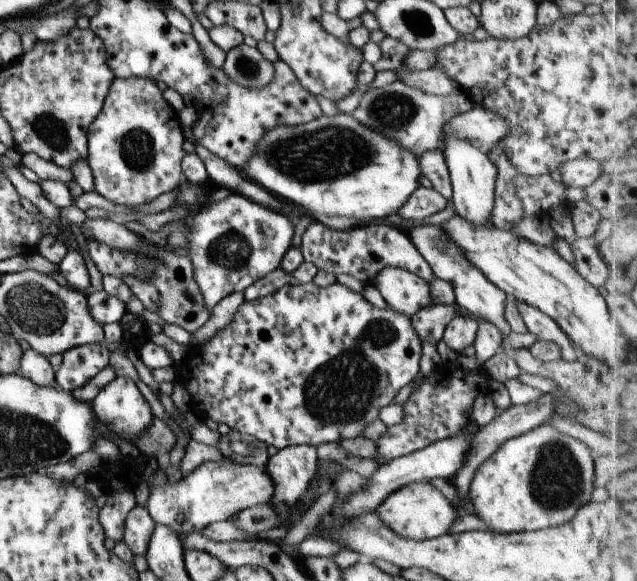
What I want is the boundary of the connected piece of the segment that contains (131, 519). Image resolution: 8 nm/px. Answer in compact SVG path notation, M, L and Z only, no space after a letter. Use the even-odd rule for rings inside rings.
M136 504L125 519L123 541L131 549L134 555L147 555L149 539L155 529L156 523L151 519L148 508Z

